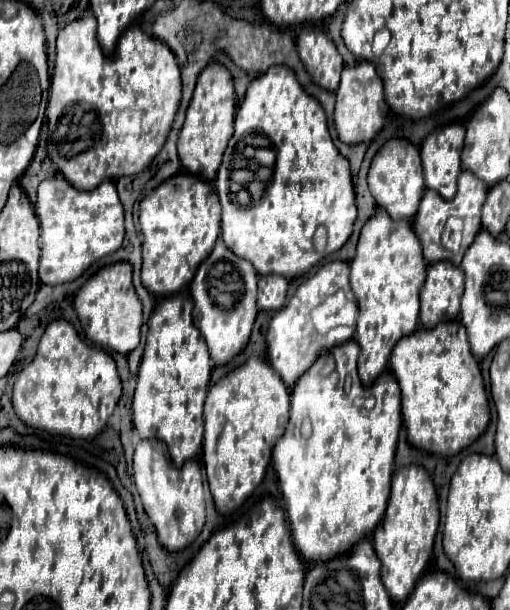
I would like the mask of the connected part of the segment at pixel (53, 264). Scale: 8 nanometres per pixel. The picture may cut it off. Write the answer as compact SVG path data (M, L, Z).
M57 174L39 184L35 212L41 224L41 284L57 286L77 280L93 262L117 252L125 238L123 206L111 180L101 182L95 190L77 190Z

